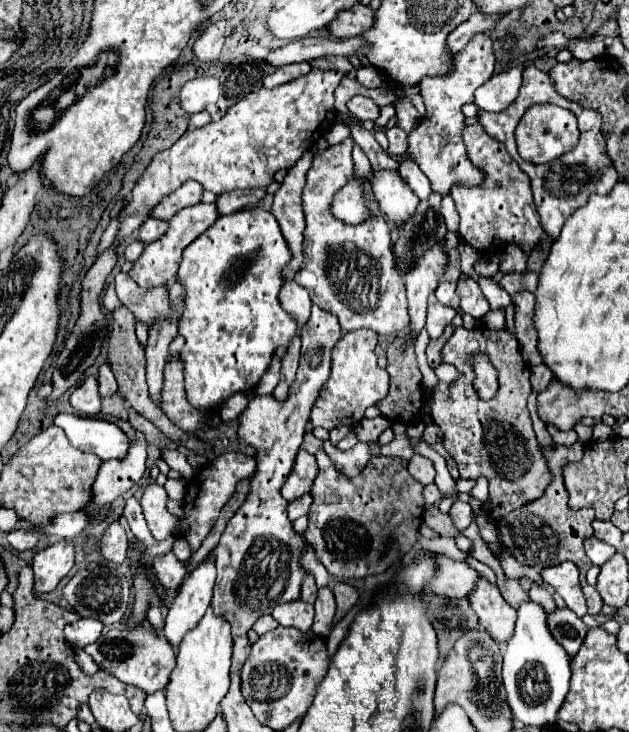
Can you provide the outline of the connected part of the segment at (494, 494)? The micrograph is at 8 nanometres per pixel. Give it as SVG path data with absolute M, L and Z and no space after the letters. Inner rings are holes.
M457 327L441 349L441 361L453 365L459 371L459 379L453 383L437 381L437 385L433 387L433 423L441 429L441 443L445 451L455 459L461 479L477 479L481 475L489 479L491 517L499 525L503 515L539 499L547 483L551 483L551 473L535 439L527 409L527 399L531 395L531 371L521 357L515 335L507 329ZM473 351L487 351L491 363L499 371L499 391L491 401L483 401L471 385L473 371L467 363L467 353Z

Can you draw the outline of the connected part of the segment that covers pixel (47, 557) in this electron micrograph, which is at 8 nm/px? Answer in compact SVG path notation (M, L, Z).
M59 541L33 557L35 591L51 593L75 563L75 549L69 541Z

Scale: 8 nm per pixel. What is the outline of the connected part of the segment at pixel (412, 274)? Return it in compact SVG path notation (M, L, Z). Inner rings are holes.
M437 243L433 249L425 251L423 259L419 259L417 265L405 275L405 287L409 299L409 329L413 337L417 337L425 325L427 295L435 291L437 281L445 271L445 265L447 265L447 253L443 253Z

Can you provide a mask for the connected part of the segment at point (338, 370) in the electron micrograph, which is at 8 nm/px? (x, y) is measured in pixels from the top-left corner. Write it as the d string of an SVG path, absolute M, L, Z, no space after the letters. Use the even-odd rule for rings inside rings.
M359 329L359 331L345 333L335 343L335 351L333 351L333 359L331 359L331 375L329 375L327 383L319 389L319 399L315 401L315 407L311 409L311 425L313 427L325 427L329 431L333 427L337 427L337 425L355 427L365 417L365 409L369 405L375 405L375 403L387 396L390 376L384 369L378 366L375 345L377 345L377 333L371 331L371 329Z

